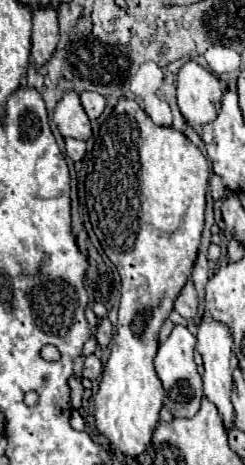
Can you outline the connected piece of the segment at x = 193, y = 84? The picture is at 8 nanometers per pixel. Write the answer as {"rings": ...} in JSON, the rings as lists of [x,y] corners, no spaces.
{"rings":[[[188,60],[178,72],[178,108],[190,126],[214,120],[222,100],[220,80],[194,60]]]}

